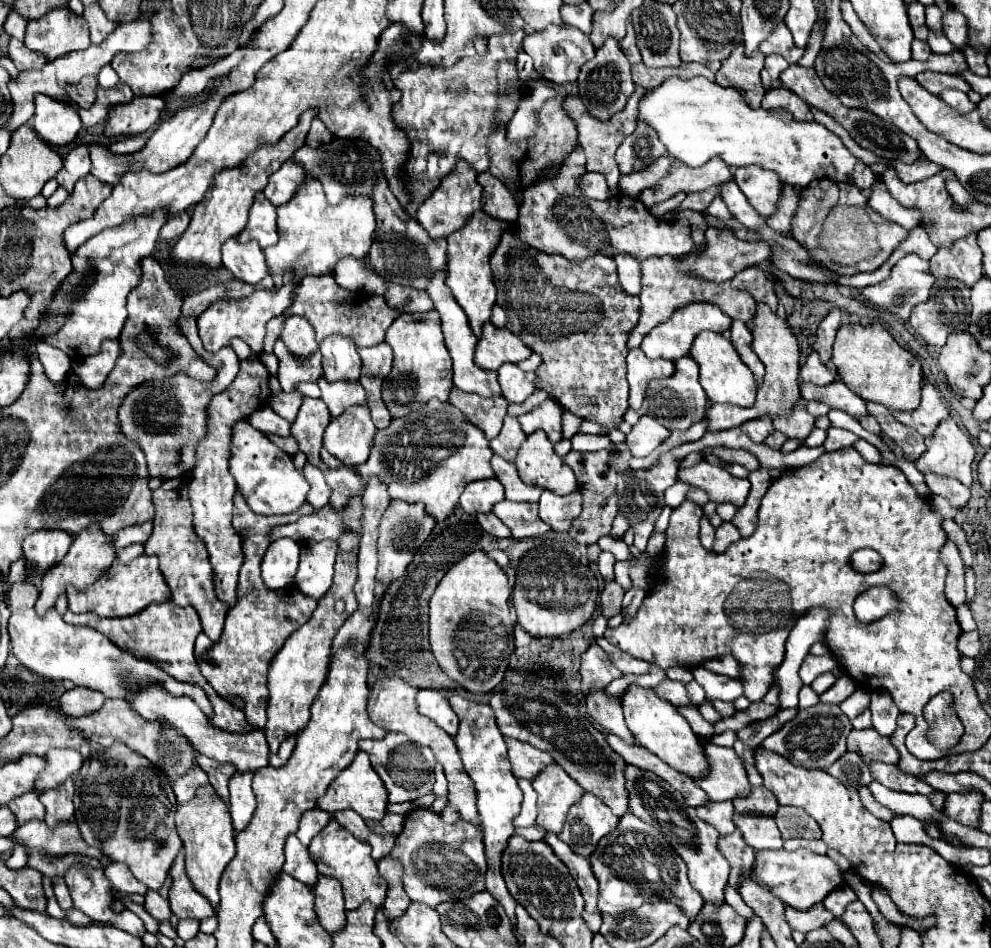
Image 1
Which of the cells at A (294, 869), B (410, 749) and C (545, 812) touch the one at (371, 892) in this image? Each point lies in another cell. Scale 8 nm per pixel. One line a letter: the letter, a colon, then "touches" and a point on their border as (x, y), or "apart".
A: touches (314, 860)
B: apart
C: apart

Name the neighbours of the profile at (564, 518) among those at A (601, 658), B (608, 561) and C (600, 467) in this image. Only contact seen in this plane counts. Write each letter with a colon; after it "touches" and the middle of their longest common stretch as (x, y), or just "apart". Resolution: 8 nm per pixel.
A: apart
B: apart
C: touches (581, 509)

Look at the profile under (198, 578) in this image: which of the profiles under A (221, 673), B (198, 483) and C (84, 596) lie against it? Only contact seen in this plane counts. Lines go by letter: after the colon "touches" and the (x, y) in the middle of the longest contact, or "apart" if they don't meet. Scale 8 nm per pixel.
A: touches (223, 626)
B: touches (205, 546)
C: touches (161, 571)

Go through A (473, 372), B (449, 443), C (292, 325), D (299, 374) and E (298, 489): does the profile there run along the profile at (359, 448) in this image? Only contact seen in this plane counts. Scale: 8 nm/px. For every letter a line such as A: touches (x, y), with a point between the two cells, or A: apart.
A: apart
B: touches (369, 453)
C: apart
D: apart
E: apart

